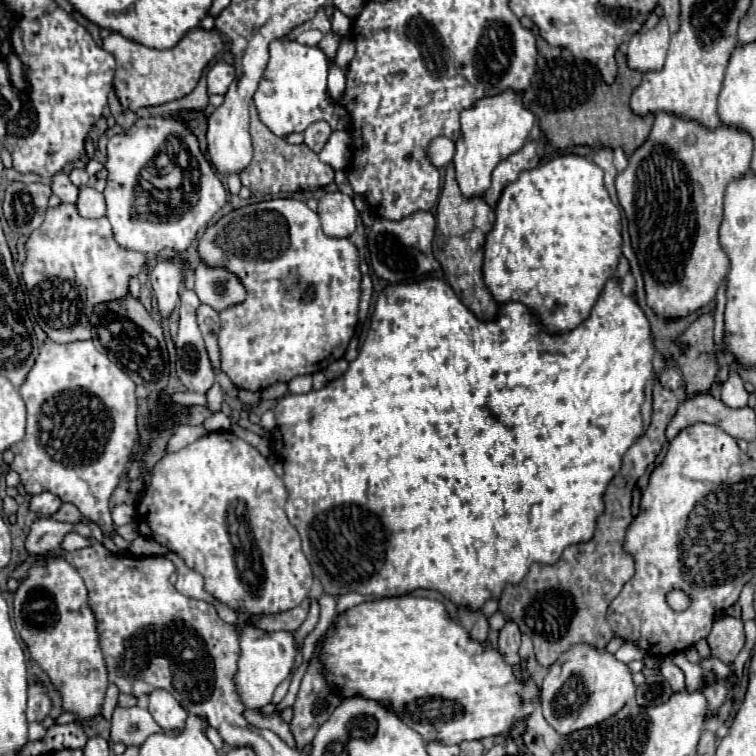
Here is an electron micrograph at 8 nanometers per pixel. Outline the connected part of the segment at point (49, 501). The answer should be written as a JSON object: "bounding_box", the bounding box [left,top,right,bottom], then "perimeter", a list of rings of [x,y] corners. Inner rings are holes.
{"bounding_box":[29,492,61,516],"perimeter":[[[49,492],[35,494],[29,502],[29,510],[37,512],[37,514],[43,514],[43,516],[55,514],[59,510],[59,506],[61,506],[61,500],[55,494],[49,494]]]}

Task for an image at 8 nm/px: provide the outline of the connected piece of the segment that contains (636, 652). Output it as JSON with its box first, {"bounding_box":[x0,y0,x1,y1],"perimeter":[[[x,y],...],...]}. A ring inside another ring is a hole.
{"bounding_box":[615,642,645,662],"perimeter":[[[627,642],[625,646],[621,646],[617,652],[615,652],[615,658],[617,660],[621,660],[621,662],[631,662],[631,660],[641,660],[645,656],[645,652],[639,648],[639,646],[635,646],[633,642]]]}

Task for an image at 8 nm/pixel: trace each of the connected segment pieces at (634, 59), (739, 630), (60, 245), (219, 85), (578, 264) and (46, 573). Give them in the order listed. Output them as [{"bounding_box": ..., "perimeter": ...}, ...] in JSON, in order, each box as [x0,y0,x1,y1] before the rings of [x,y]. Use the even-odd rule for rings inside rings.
[{"bounding_box":[627,18,669,70],"perimeter":[[[665,18],[653,30],[641,30],[629,40],[627,64],[633,70],[661,70],[669,48],[669,26]]]},{"bounding_box":[707,616,745,664],"perimeter":[[[725,616],[713,624],[711,634],[707,636],[713,658],[719,658],[725,664],[731,664],[739,650],[745,644],[745,630],[741,618]]]},{"bounding_box":[23,204,149,342],"perimeter":[[[75,204],[49,208],[45,222],[25,244],[23,280],[29,290],[31,312],[53,342],[91,338],[89,314],[101,302],[121,300],[129,294],[129,280],[149,264],[149,256],[117,246],[109,220],[83,218]]]},{"bounding_box":[207,62,237,94],"perimeter":[[[225,62],[215,64],[207,74],[209,94],[225,94],[229,86],[235,82],[235,78],[237,78],[237,72],[233,64],[225,64]]]},{"bounding_box":[483,150,621,334],"perimeter":[[[594,150],[589,155],[579,156],[577,154],[569,153],[566,155],[558,155],[553,160],[547,160],[545,164],[533,168],[533,170],[523,170],[519,174],[519,178],[511,184],[505,186],[497,206],[495,206],[495,214],[497,214],[497,220],[493,224],[493,230],[487,234],[485,238],[485,262],[483,262],[483,278],[485,278],[485,286],[489,288],[489,292],[493,294],[493,298],[497,302],[521,302],[525,306],[529,306],[545,324],[545,328],[549,332],[555,332],[555,334],[563,334],[563,332],[569,332],[573,330],[575,326],[579,326],[591,312],[593,304],[597,302],[597,298],[601,296],[601,290],[607,282],[607,278],[611,278],[617,270],[619,256],[621,256],[621,212],[619,208],[611,202],[607,190],[605,190],[605,184],[603,184],[603,170],[593,164],[593,156],[599,152]]]},{"bounding_box":[15,556,107,724],"perimeter":[[[55,556],[47,558],[43,566],[33,564],[27,572],[27,576],[19,582],[19,588],[15,592],[15,630],[25,640],[33,660],[49,674],[53,686],[63,696],[63,708],[77,714],[77,722],[85,724],[93,716],[101,712],[103,696],[107,690],[107,666],[105,658],[101,654],[99,644],[99,632],[95,624],[93,608],[89,606],[89,596],[83,578],[79,576],[77,568],[73,568],[65,558]]]}]

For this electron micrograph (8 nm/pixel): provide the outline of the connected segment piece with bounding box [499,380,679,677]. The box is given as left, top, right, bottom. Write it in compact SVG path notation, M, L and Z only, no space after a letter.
M655 380L651 426L647 428L645 436L641 436L627 450L619 474L609 482L605 490L607 510L597 520L595 536L589 542L569 546L555 564L533 564L529 574L517 586L505 586L499 600L499 612L505 616L505 620L515 620L521 628L523 634L519 654L522 659L527 660L527 671L531 676L540 675L541 666L549 668L565 650L579 642L587 642L603 650L613 638L611 626L605 618L607 606L621 592L625 582L629 582L635 574L635 560L629 552L625 552L625 532L633 522L633 488L647 470L647 466L655 462L663 444L667 442L665 428L677 412L677 406L677 394L665 390L659 380Z

